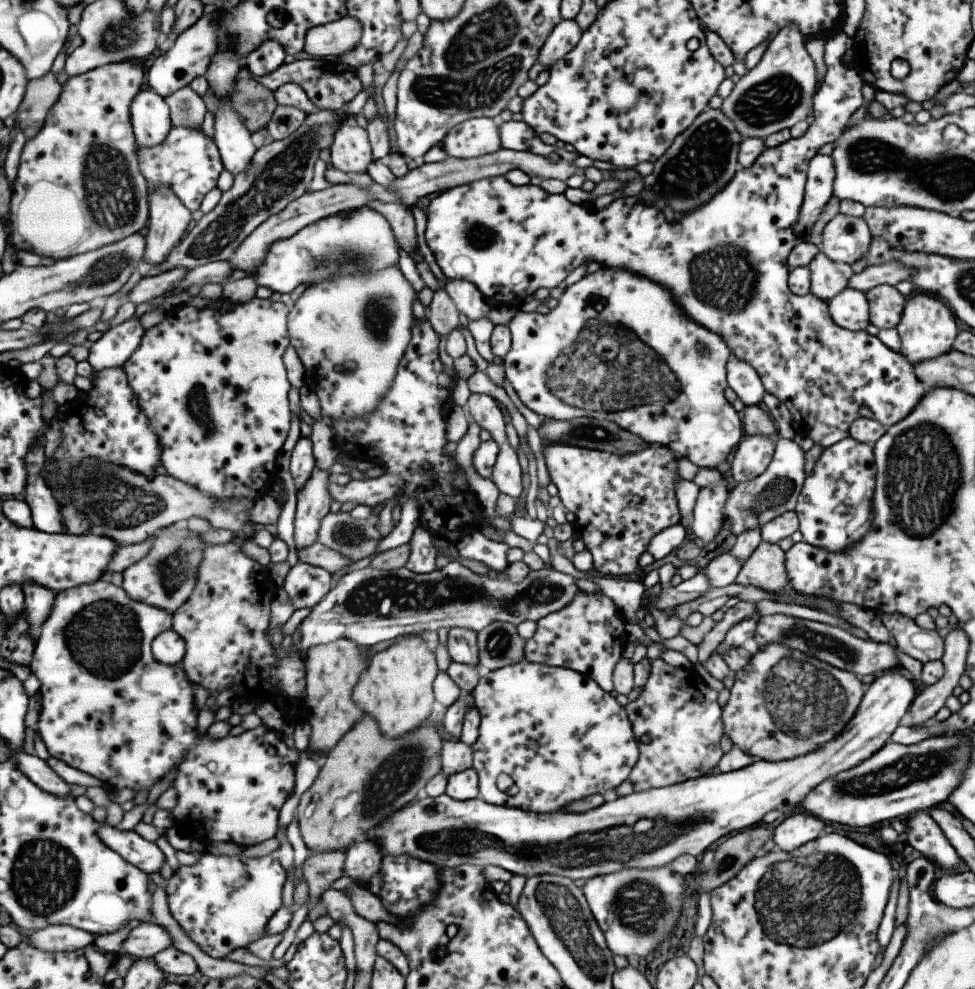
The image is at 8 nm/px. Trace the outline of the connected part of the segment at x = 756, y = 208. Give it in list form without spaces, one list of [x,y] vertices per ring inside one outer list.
[[[837,32],[833,38],[825,41],[824,49],[824,62],[827,71],[825,72],[824,80],[820,85],[817,85],[817,90],[812,99],[812,116],[815,117],[813,123],[808,126],[807,132],[803,136],[799,136],[797,139],[789,139],[779,146],[772,148],[766,148],[755,158],[755,162],[749,166],[749,168],[742,168],[739,172],[733,174],[733,178],[723,186],[723,190],[719,190],[711,200],[707,200],[703,206],[683,214],[679,220],[675,220],[668,223],[665,220],[662,212],[657,212],[657,208],[651,208],[643,202],[639,202],[637,195],[625,195],[623,198],[615,198],[611,201],[606,208],[601,210],[593,210],[588,205],[577,205],[571,204],[564,198],[564,194],[548,194],[545,190],[542,190],[538,186],[531,186],[531,184],[514,186],[505,180],[503,175],[494,178],[485,178],[469,182],[448,190],[439,192],[427,206],[427,212],[425,213],[425,243],[429,248],[429,251],[435,258],[435,262],[441,273],[445,275],[447,279],[451,280],[467,280],[467,282],[473,283],[473,286],[479,290],[479,293],[484,298],[493,297],[496,301],[499,301],[501,305],[514,305],[520,302],[525,297],[531,297],[538,288],[547,288],[551,290],[563,283],[565,277],[573,268],[577,268],[582,262],[599,262],[601,267],[608,268],[623,268],[623,270],[631,270],[633,274],[639,274],[647,280],[653,280],[657,282],[659,286],[665,286],[671,294],[671,298],[677,302],[677,306],[683,310],[683,314],[687,314],[687,318],[691,318],[695,324],[711,330],[714,334],[719,334],[729,350],[731,350],[731,356],[737,358],[737,360],[743,360],[747,364],[751,364],[755,368],[755,372],[759,376],[761,385],[767,394],[775,396],[779,402],[783,402],[783,405],[789,410],[789,415],[792,417],[792,422],[795,422],[797,426],[805,428],[807,432],[807,438],[813,441],[813,445],[821,446],[825,449],[833,444],[839,442],[843,438],[848,436],[849,426],[859,418],[867,418],[879,422],[883,429],[892,426],[903,420],[907,414],[911,411],[911,408],[921,400],[923,394],[926,394],[926,388],[919,382],[914,376],[914,372],[911,370],[909,362],[903,360],[903,356],[899,353],[895,353],[893,350],[884,346],[876,336],[869,336],[867,332],[856,331],[852,332],[839,326],[836,326],[827,310],[827,304],[823,300],[818,300],[815,296],[810,293],[804,296],[797,296],[791,294],[787,288],[787,276],[788,270],[785,266],[785,260],[791,252],[791,248],[795,246],[797,239],[793,234],[793,226],[797,222],[797,216],[799,216],[799,210],[802,204],[804,186],[806,182],[806,170],[809,160],[813,156],[818,155],[817,150],[823,146],[823,144],[833,143],[839,134],[843,132],[843,128],[846,128],[847,121],[851,114],[857,110],[862,104],[861,86],[862,79],[855,70],[845,68],[841,61],[843,54],[850,50],[852,46],[852,38],[846,36],[843,32]]]

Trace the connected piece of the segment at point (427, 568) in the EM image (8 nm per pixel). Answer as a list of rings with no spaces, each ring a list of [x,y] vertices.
[[[418,525],[411,536],[409,544],[409,558],[405,562],[407,570],[414,574],[427,575],[437,570],[437,554],[432,544],[432,535],[423,526]]]

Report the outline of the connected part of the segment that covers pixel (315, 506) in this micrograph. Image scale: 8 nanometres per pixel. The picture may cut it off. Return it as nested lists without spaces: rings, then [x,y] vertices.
[[[316,468],[298,494],[298,506],[295,520],[296,550],[309,548],[321,542],[323,518],[329,514],[334,491],[333,477],[327,470]]]

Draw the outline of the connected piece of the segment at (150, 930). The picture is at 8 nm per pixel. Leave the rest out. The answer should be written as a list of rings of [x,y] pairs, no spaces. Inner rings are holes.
[[[142,923],[127,936],[119,955],[128,954],[133,960],[155,957],[159,952],[173,947],[171,934],[156,923]]]

